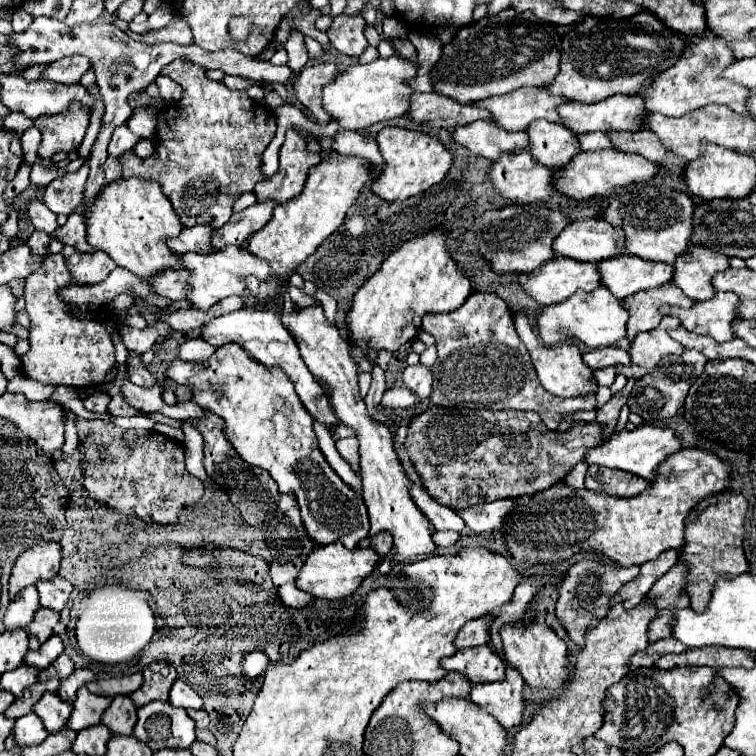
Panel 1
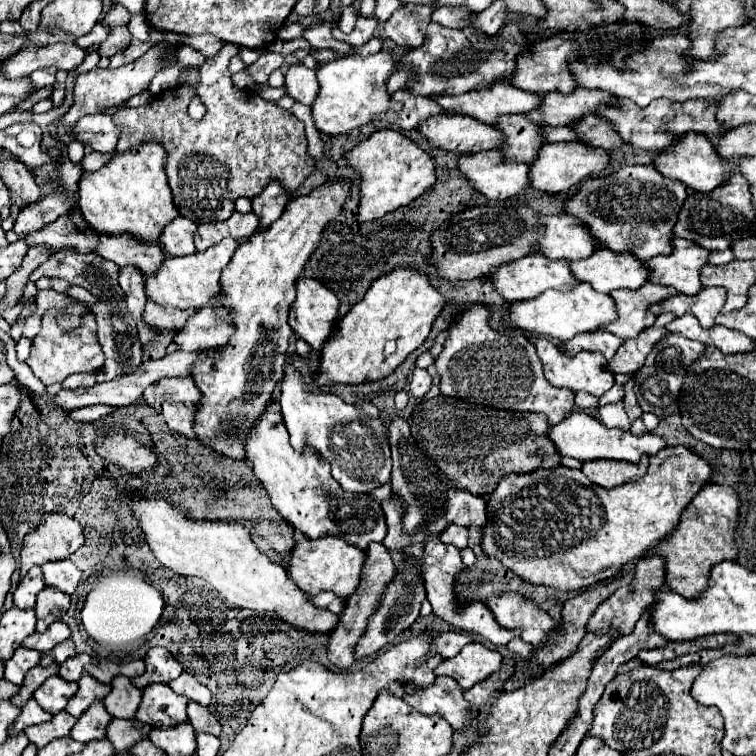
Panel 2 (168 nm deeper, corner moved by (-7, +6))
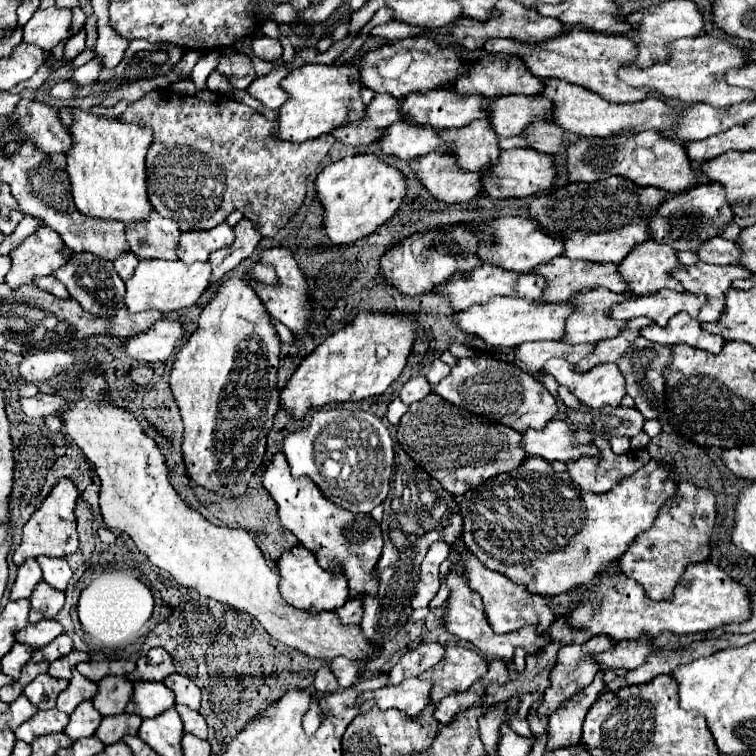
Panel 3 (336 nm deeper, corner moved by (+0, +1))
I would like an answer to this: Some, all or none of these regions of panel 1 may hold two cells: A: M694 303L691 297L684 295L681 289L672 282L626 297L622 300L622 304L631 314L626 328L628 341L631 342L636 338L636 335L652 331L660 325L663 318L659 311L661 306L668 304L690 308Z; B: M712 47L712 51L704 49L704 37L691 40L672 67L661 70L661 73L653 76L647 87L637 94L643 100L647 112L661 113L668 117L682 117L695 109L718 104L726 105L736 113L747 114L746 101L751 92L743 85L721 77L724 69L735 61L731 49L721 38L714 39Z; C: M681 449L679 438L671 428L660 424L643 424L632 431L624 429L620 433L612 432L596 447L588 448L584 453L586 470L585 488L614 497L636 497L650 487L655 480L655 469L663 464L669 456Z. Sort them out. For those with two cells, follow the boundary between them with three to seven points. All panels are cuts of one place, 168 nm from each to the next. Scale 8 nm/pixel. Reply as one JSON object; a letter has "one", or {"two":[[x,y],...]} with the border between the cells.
{"A":"one","B":"one","C":{"two":[[589,466],[595,463],[611,468],[619,468],[623,471],[642,476],[649,482]]}}

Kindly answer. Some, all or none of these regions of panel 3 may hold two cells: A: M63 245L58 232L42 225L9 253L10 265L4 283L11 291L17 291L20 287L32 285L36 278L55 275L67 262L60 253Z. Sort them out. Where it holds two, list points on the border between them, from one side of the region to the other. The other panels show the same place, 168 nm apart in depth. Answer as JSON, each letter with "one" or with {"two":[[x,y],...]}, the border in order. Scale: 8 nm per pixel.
{"A":"one"}

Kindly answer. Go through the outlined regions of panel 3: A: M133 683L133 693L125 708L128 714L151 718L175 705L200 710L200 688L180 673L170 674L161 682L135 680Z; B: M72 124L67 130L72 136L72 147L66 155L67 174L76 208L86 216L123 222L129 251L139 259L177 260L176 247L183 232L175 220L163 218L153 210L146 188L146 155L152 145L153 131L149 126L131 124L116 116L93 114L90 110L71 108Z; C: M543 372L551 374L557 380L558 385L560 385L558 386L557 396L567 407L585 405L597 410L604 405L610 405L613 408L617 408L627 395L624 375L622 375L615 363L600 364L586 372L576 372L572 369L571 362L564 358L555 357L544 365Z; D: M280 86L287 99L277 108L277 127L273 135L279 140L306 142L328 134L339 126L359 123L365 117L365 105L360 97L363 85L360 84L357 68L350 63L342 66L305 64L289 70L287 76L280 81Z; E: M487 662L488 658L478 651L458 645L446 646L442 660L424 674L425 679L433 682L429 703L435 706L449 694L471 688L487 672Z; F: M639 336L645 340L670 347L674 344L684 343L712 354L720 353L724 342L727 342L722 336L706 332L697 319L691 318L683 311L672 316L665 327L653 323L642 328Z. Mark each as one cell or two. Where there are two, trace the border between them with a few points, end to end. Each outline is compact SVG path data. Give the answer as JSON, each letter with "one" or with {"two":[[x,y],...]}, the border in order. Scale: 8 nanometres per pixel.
{"A":{"two":[[164,681],[173,691],[175,704]]},"B":{"two":[[152,209],[143,219],[135,219],[125,225]]},"C":{"two":[[560,385],[563,384],[581,404]]},"D":"one","E":"one","F":"one"}

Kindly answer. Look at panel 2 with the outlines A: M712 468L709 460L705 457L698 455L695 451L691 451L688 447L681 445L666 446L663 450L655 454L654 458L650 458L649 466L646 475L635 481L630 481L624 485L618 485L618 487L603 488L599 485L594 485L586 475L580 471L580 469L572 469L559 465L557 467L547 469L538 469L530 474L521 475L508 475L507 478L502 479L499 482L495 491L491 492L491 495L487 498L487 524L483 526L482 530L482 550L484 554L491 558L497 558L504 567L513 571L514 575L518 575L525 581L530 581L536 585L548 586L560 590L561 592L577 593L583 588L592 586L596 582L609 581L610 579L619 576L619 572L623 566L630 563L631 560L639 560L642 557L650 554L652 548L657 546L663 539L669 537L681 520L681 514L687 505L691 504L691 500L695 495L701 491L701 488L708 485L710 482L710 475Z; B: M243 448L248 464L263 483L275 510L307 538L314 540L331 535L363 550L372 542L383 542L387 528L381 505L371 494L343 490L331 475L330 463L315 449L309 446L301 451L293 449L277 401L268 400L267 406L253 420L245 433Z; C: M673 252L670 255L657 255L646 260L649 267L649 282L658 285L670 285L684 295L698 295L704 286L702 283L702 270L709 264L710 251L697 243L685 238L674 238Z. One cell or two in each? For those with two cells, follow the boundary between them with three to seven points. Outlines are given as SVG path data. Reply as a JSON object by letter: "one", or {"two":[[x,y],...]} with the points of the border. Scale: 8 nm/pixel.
{"A":"one","B":"one","C":"one"}

